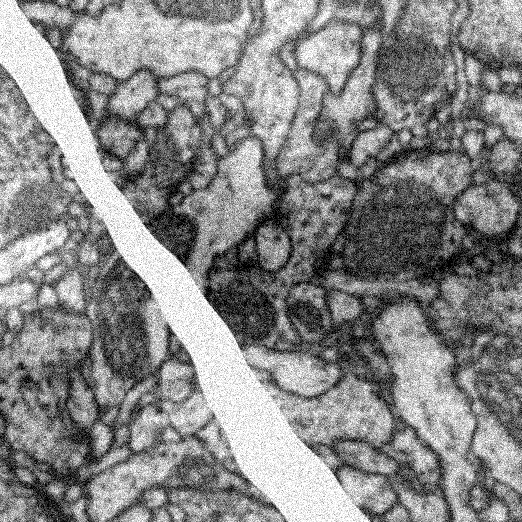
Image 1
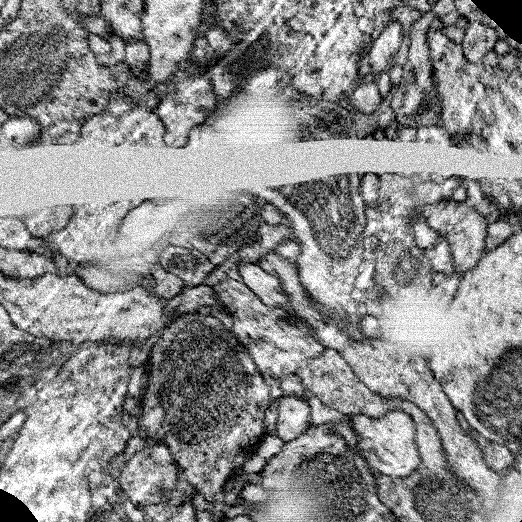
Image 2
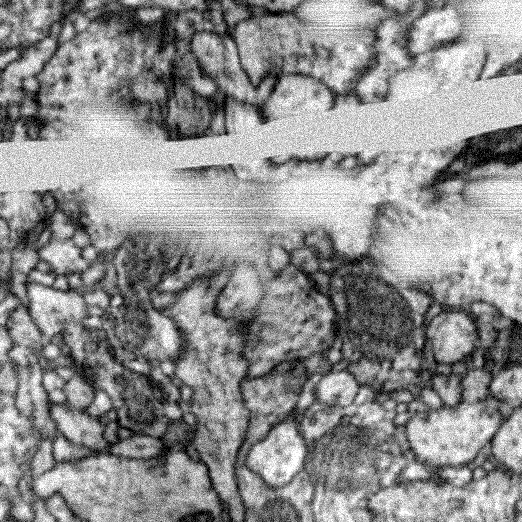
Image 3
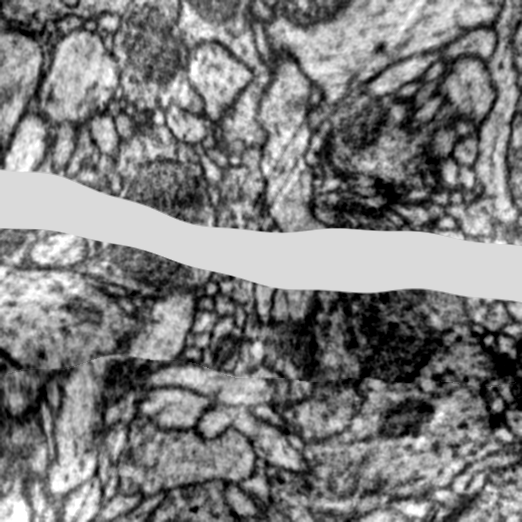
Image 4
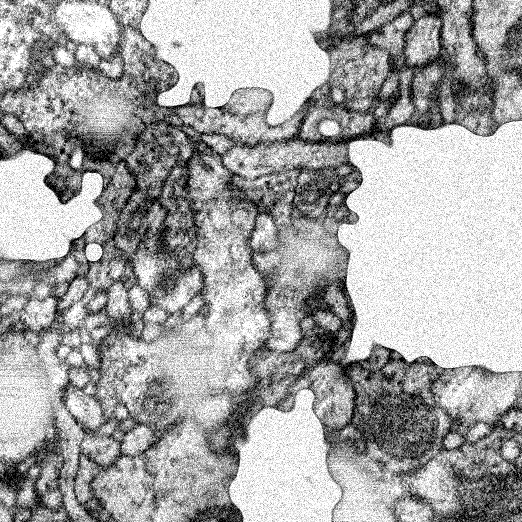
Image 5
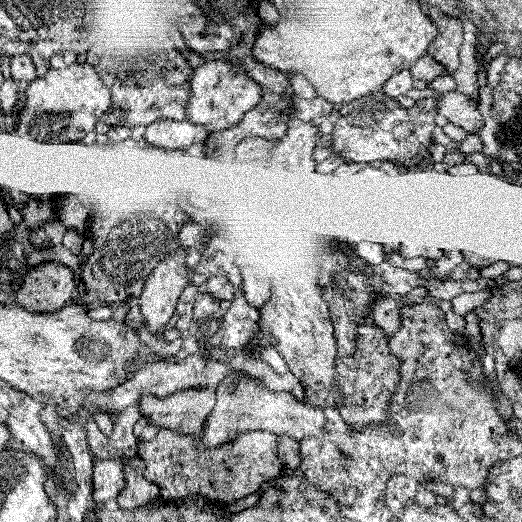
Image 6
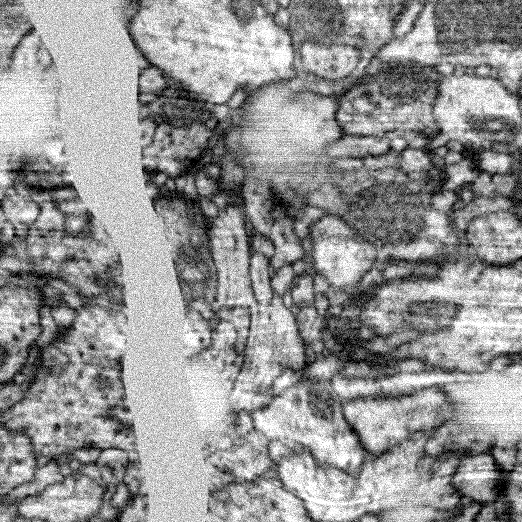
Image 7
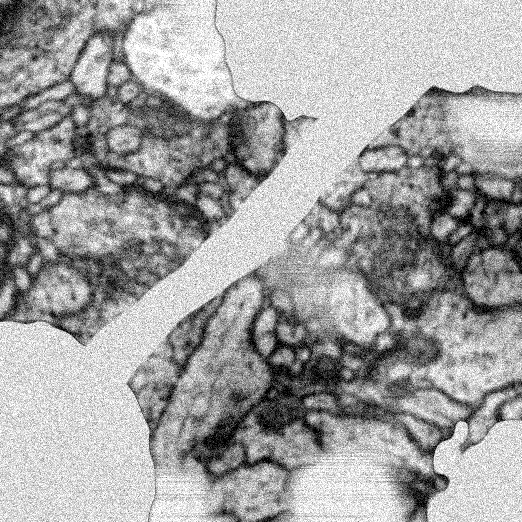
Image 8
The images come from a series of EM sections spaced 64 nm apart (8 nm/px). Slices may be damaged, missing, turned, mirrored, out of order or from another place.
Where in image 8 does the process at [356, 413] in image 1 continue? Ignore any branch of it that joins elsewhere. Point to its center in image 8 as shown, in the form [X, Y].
[263, 494]

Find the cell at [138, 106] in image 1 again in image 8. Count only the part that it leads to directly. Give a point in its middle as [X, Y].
[45, 116]

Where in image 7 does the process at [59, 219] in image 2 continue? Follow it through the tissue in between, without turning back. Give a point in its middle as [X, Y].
[434, 487]

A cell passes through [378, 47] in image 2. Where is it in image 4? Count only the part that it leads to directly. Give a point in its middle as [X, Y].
[493, 317]

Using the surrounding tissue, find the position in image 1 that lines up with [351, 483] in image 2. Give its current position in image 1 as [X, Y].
[396, 56]

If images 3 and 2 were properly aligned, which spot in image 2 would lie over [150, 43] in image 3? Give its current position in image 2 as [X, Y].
[223, 48]

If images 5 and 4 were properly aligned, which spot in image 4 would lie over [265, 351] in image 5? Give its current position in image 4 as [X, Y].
[265, 143]

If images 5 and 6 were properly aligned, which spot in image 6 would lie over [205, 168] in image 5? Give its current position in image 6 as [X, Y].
[310, 361]

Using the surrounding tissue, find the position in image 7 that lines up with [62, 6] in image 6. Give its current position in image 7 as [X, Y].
[491, 24]

